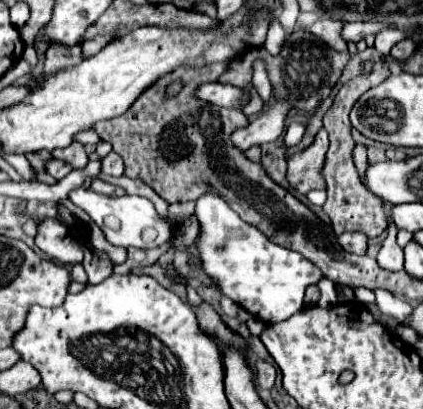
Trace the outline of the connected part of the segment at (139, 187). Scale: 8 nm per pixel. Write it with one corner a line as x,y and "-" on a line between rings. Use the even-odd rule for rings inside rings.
97,175
97,179
107,181
107,183
113,183
113,185
116,186
121,186
125,190
126,194
147,197
147,199
155,205
155,209
159,211
159,215
167,215
169,203
167,203
167,201
163,201
163,199
161,199
161,197
151,189
151,187
147,187
147,183
143,183
143,181
139,181
139,179
133,179
133,181
131,181
130,178
124,175
121,177

